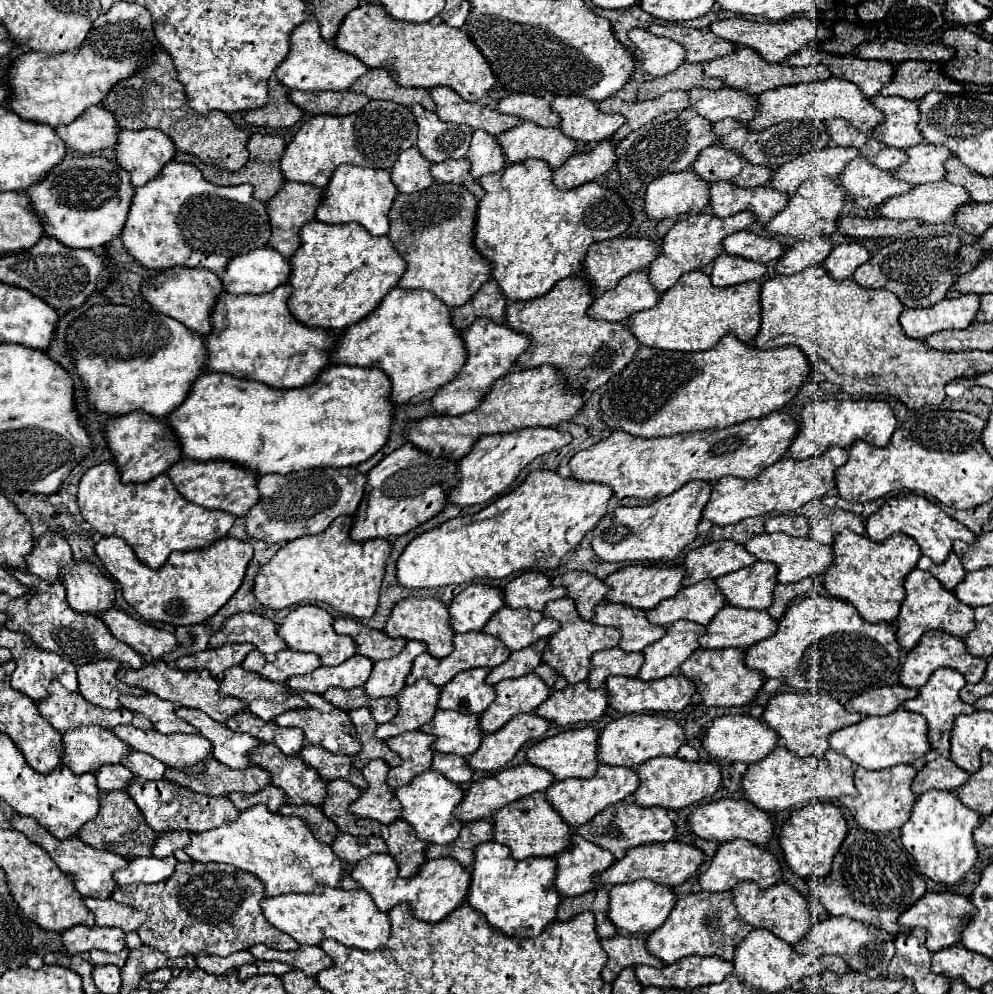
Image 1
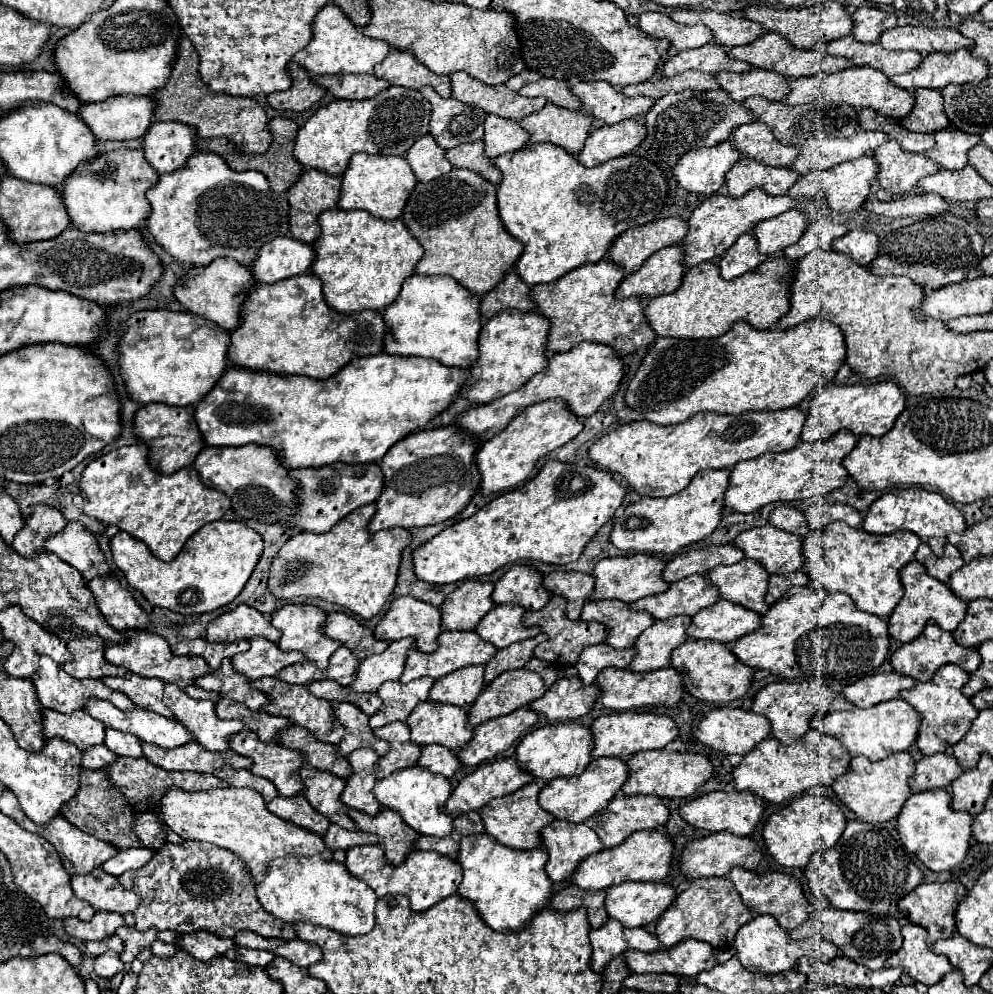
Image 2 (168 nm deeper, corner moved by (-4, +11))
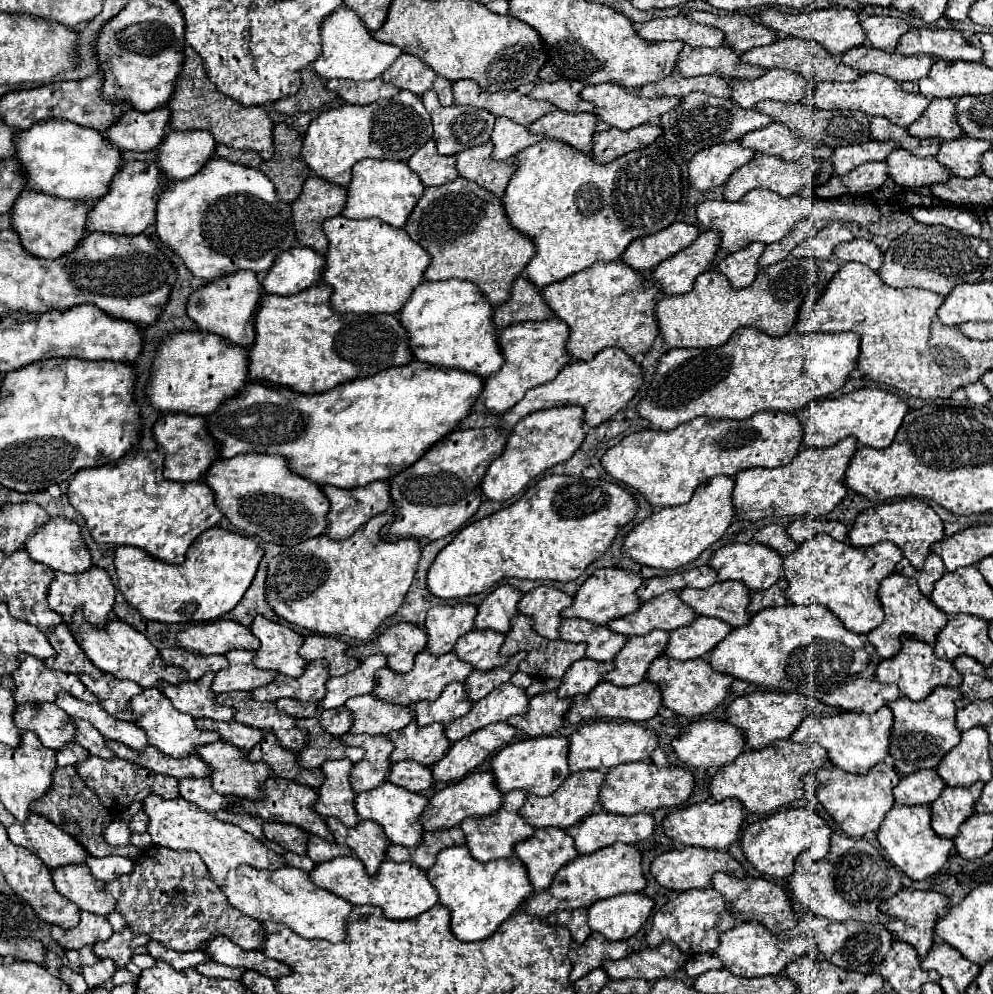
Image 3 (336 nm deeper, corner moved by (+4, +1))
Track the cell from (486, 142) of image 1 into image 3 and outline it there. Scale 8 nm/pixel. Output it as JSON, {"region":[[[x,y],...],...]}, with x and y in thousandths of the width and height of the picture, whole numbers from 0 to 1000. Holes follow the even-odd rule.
{"region":[[[502,118],[499,128],[495,132],[495,144],[497,144],[497,160],[510,162],[518,156],[522,156],[526,150],[546,142],[548,136],[538,136],[534,134],[528,126],[522,126],[514,120]]]}

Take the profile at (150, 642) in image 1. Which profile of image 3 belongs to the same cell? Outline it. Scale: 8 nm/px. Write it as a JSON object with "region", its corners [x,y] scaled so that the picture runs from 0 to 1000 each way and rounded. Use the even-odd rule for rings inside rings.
{"region":[[[93,570],[91,574],[85,574],[85,576],[79,576],[79,578],[66,578],[66,576],[56,574],[56,580],[48,591],[48,609],[50,609],[52,615],[60,617],[64,621],[64,625],[70,625],[73,617],[77,613],[83,613],[87,625],[91,625],[93,629],[103,631],[113,621],[115,599],[117,599],[117,593],[111,587],[109,576],[101,570]]]}

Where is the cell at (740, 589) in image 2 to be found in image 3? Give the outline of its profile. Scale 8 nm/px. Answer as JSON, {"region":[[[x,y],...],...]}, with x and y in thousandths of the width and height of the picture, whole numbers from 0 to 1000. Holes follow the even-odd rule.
{"region":[[[745,585],[719,587],[713,593],[687,593],[683,599],[701,619],[723,621],[737,631],[753,627],[751,611],[755,607],[755,595]]]}

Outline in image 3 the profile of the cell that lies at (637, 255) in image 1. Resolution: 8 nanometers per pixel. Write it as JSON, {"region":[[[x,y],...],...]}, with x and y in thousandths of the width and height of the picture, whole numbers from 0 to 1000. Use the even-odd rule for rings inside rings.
{"region":[[[681,222],[679,226],[667,230],[661,236],[653,236],[636,242],[626,257],[626,263],[647,275],[653,275],[669,261],[691,251],[697,242],[703,240],[703,236],[705,236],[703,226]]]}

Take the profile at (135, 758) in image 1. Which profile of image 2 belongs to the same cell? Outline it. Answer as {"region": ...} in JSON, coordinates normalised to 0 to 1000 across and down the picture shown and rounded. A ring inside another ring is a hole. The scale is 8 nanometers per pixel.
{"region":[[[107,733],[107,745],[105,749],[125,762],[145,762],[143,758],[143,745],[139,745],[139,741],[133,741],[131,737],[123,737],[117,733]]]}

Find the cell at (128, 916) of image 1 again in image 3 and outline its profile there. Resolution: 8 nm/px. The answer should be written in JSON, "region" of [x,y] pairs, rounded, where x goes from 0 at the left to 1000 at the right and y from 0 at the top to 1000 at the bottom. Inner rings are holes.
{"region":[[[81,868],[58,872],[52,876],[52,884],[56,896],[77,908],[81,914],[97,921],[109,921],[115,916],[115,904],[105,896],[105,888],[91,880],[87,870]]]}

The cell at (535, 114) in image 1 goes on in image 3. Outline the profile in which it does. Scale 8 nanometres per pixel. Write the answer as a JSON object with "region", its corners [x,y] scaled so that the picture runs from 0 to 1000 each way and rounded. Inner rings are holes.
{"region":[[[560,81],[560,84],[542,84],[534,96],[536,100],[550,100],[556,106],[560,106],[566,112],[574,114],[586,114],[586,112],[598,112],[598,104],[588,102],[582,94],[576,92],[572,81]]]}

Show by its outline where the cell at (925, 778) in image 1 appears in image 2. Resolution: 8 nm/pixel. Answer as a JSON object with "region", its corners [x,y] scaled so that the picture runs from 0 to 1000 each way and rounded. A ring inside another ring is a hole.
{"region":[[[943,758],[937,762],[928,762],[922,768],[922,778],[916,784],[918,798],[935,796],[949,792],[953,794],[961,784],[969,780],[969,770],[965,770],[963,762],[957,758]]]}

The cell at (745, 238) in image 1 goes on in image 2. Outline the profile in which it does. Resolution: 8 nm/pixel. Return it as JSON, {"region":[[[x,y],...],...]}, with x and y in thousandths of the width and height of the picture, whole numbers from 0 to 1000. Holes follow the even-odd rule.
{"region":[[[796,210],[779,220],[763,224],[755,234],[763,242],[763,251],[769,257],[777,257],[802,244],[810,234],[810,230],[812,230],[812,216],[808,212]]]}

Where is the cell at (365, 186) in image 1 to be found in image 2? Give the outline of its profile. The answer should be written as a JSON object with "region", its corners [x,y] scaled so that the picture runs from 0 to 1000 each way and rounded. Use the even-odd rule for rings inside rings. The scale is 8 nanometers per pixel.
{"region":[[[359,154],[344,176],[344,192],[342,192],[340,208],[367,210],[381,220],[401,220],[417,186],[419,186],[419,178],[407,158]]]}

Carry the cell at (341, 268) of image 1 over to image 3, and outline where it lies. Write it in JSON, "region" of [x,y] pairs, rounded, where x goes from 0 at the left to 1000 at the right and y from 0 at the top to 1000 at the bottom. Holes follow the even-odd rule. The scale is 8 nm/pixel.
{"region":[[[334,218],[326,222],[326,234],[332,242],[328,255],[328,271],[324,283],[336,289],[334,309],[342,315],[401,315],[407,305],[413,301],[415,293],[427,283],[427,273],[433,267],[433,255],[417,244],[407,230],[397,230],[383,220],[350,220],[350,218]]]}

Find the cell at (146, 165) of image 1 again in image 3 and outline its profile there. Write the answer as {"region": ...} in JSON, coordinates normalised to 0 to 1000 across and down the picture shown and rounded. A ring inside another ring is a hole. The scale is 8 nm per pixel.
{"region":[[[171,132],[159,148],[159,168],[171,180],[197,176],[216,158],[218,142],[209,132]]]}

